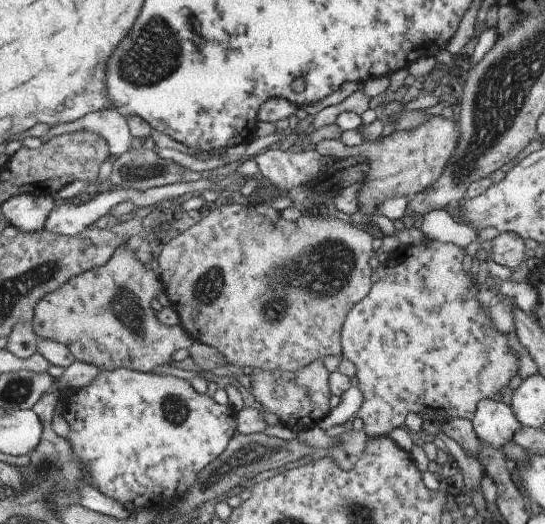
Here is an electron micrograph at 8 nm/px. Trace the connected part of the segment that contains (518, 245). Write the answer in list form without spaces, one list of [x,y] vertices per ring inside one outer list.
[[[502,232],[494,239],[482,245],[481,256],[490,257],[498,265],[514,270],[521,263],[527,263],[528,248],[522,238],[512,232]]]

